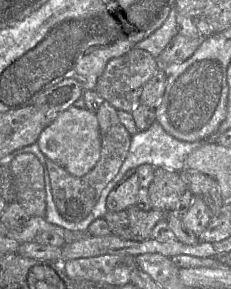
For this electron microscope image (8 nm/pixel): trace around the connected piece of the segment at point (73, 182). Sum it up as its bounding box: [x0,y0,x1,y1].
[46,101,131,222]

